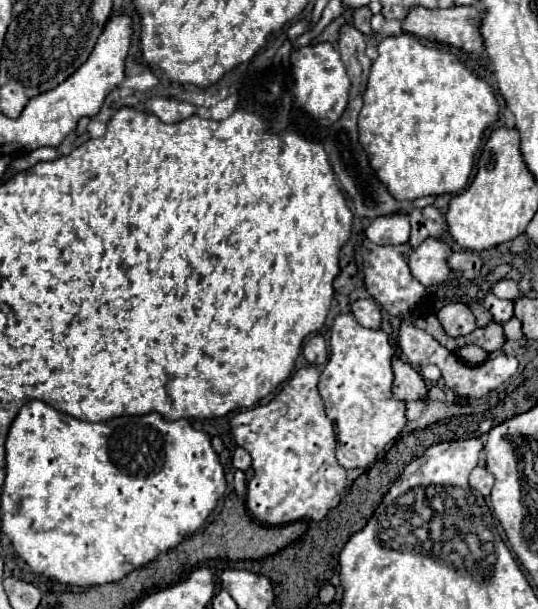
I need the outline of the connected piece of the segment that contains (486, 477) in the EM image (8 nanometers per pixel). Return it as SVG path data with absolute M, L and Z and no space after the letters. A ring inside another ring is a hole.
M478 465L478 467L470 473L470 485L472 485L474 489L478 489L484 497L488 497L490 491L492 491L492 487L494 487L494 475L488 473L486 467Z

